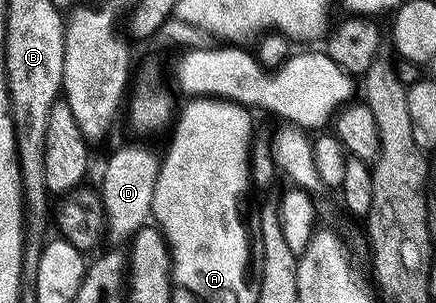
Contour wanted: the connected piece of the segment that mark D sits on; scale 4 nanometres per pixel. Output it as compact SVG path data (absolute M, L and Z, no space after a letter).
M126 146L109 160L100 195L107 216L108 238L116 243L113 245L129 243L151 221L161 163L161 159L158 156L156 158L152 151L140 146Z

